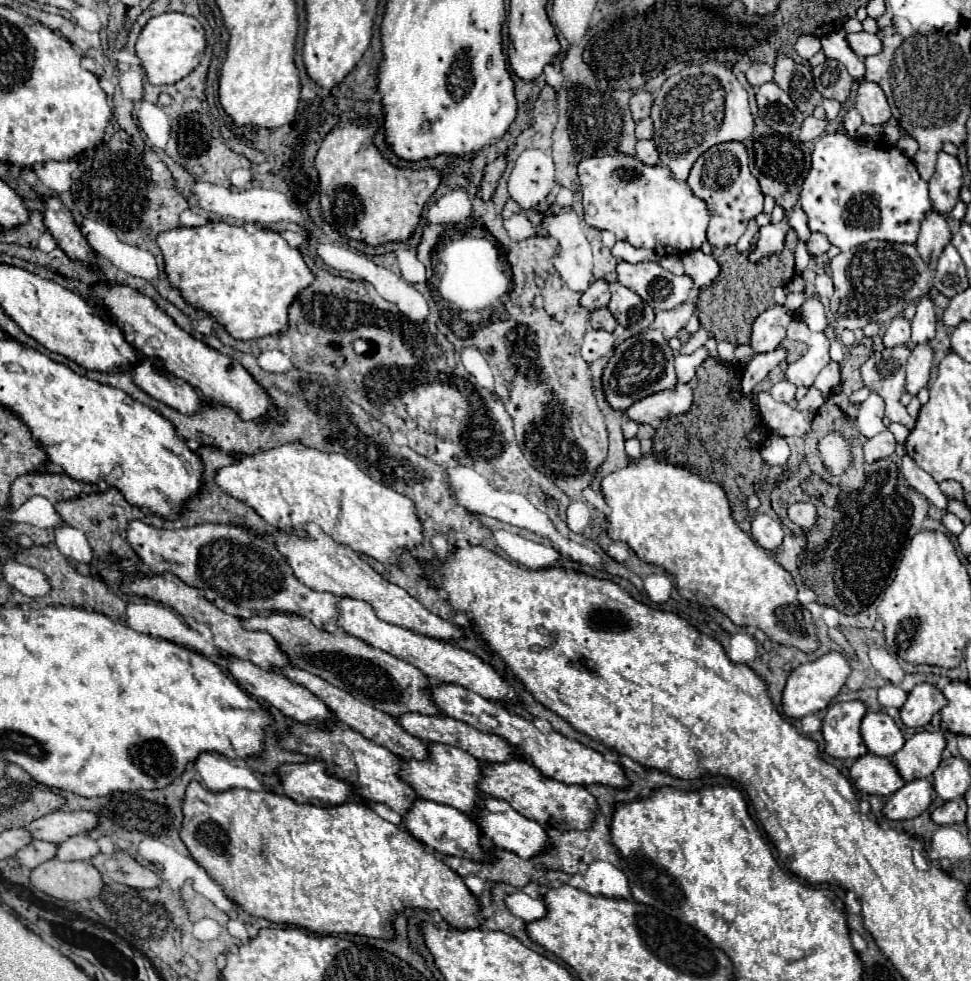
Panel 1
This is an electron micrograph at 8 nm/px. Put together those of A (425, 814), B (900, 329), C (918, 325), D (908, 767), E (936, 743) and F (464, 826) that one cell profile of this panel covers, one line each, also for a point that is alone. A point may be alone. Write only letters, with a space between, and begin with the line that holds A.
A F
B
C
D E

